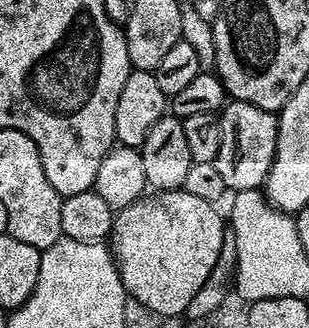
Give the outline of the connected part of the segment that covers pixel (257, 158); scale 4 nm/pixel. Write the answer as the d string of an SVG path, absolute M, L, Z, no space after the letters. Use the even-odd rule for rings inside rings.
M228 101L219 114L221 124L221 148L217 148L215 167L221 172L228 191L258 190L266 183L269 168L277 152L278 117L265 108L257 108L248 102Z

